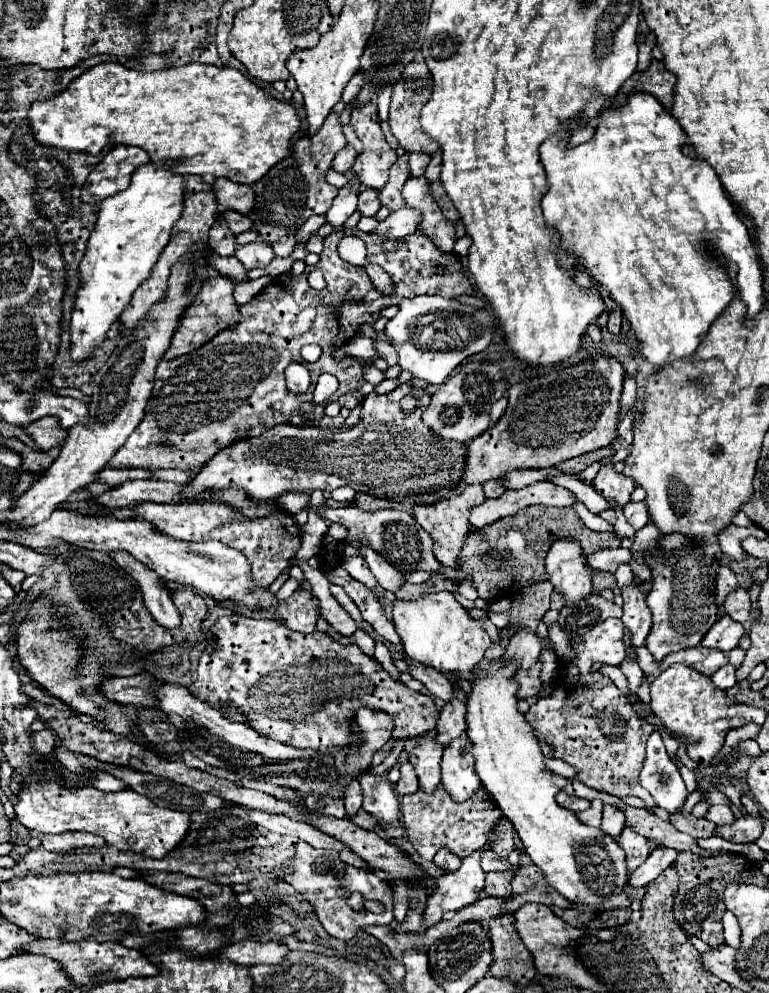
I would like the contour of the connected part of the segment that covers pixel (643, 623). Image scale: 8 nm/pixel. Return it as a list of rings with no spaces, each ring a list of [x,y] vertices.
[[[633,576],[633,586],[621,590],[621,596],[625,600],[621,620],[631,630],[631,650],[633,652],[637,646],[645,646],[645,638],[651,630],[651,610],[645,604],[647,592],[641,590],[643,582],[645,580]]]

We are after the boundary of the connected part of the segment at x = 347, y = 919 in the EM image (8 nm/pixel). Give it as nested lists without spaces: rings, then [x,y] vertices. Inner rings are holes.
[[[299,840],[297,842],[297,854],[291,860],[291,864],[287,864],[293,874],[281,876],[285,882],[289,882],[297,892],[301,892],[315,908],[323,928],[341,940],[351,940],[363,926],[375,924],[375,926],[387,926],[393,922],[393,890],[387,882],[379,880],[373,872],[369,870],[359,870],[353,866],[347,866],[339,860],[339,852],[337,850],[317,850],[313,846],[309,846],[307,842]],[[351,892],[361,892],[363,900],[377,900],[385,906],[383,914],[373,914],[373,912],[365,912],[365,910],[353,910],[347,904],[347,896]]]

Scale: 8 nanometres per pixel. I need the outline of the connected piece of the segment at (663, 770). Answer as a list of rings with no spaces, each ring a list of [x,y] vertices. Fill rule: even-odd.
[[[655,730],[647,740],[647,756],[641,768],[641,786],[649,790],[659,808],[679,812],[685,804],[687,790],[677,766],[667,756],[661,734]]]

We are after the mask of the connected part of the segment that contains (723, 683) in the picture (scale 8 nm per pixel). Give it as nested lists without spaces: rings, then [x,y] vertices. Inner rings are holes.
[[[731,662],[725,664],[719,672],[715,672],[715,674],[711,676],[711,680],[713,680],[715,686],[719,686],[719,688],[723,688],[723,690],[735,686],[735,684],[737,684],[737,678],[735,678],[735,666],[733,666]]]

